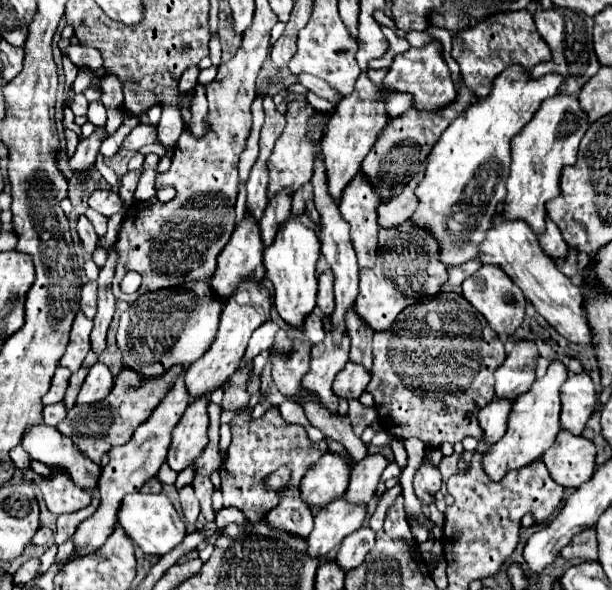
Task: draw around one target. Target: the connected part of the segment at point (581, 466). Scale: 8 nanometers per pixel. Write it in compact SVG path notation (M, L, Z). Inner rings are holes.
M564 429L558 433L554 445L542 455L544 465L550 471L550 477L562 485L564 489L576 489L582 483L586 483L592 475L594 475L594 467L596 467L596 447L592 441L584 439L584 437L576 437L572 433L566 433Z

